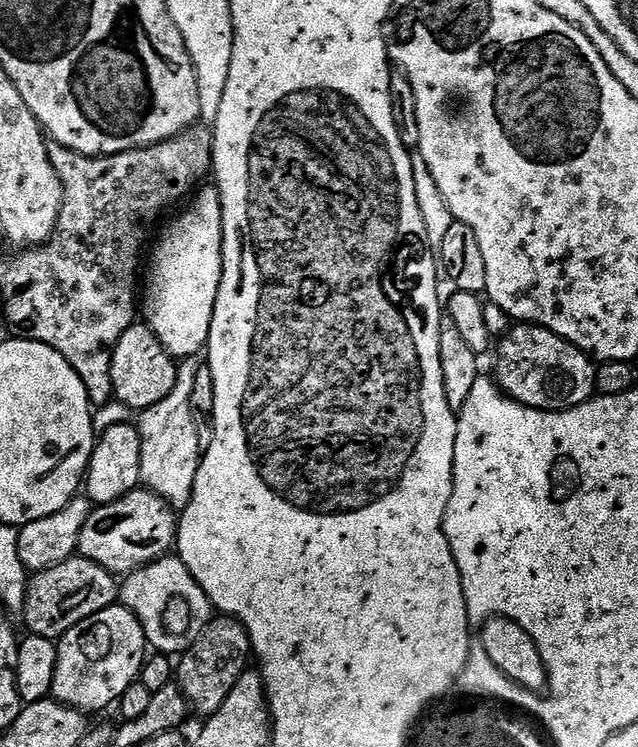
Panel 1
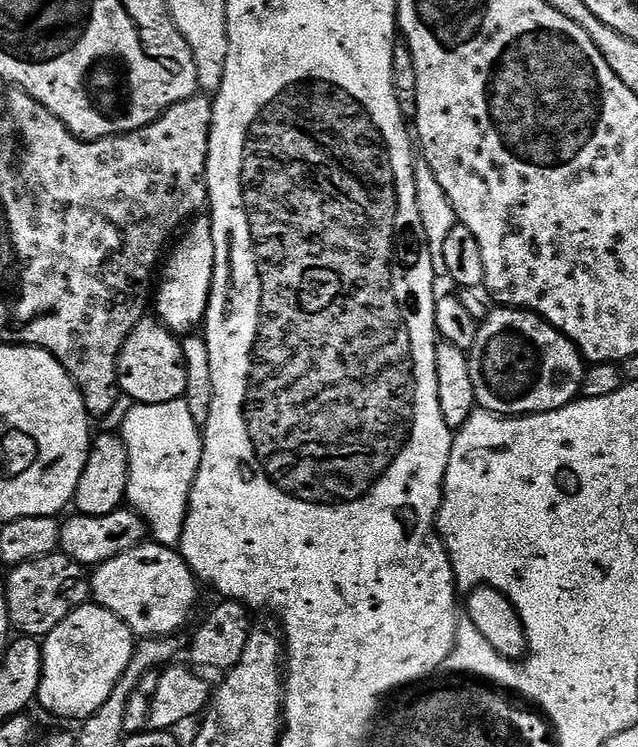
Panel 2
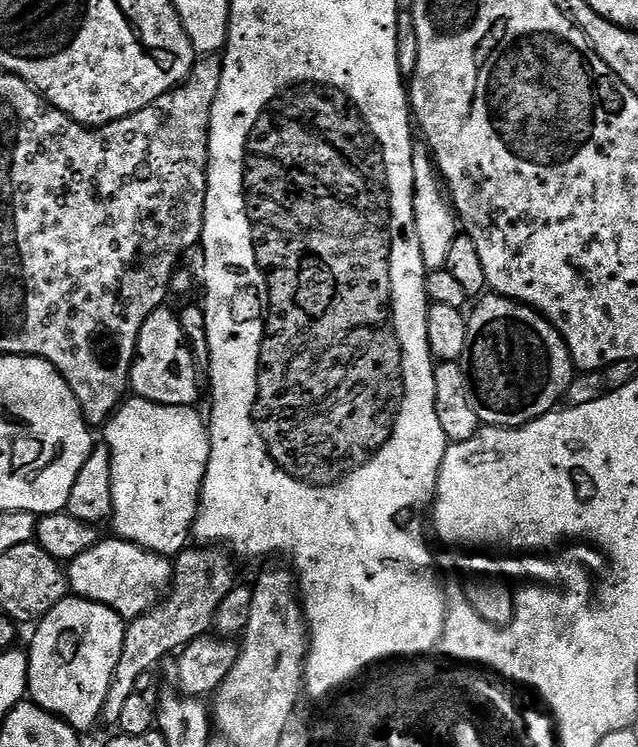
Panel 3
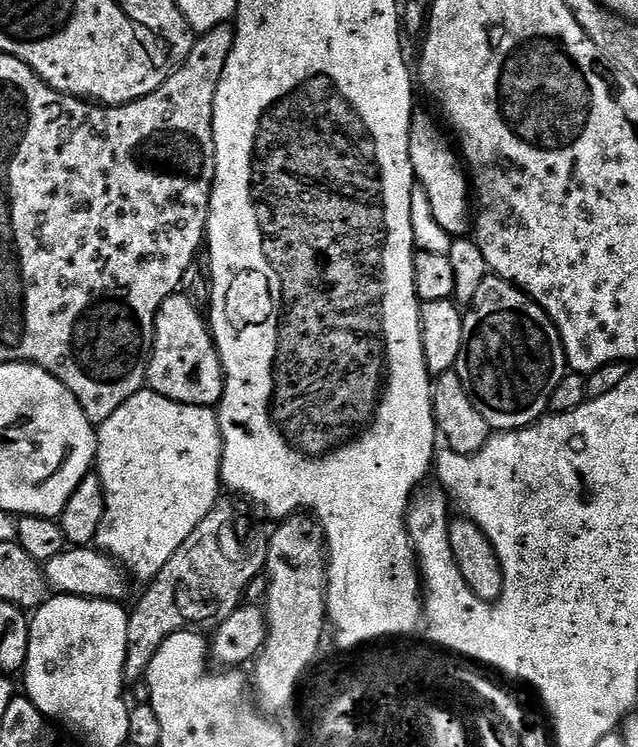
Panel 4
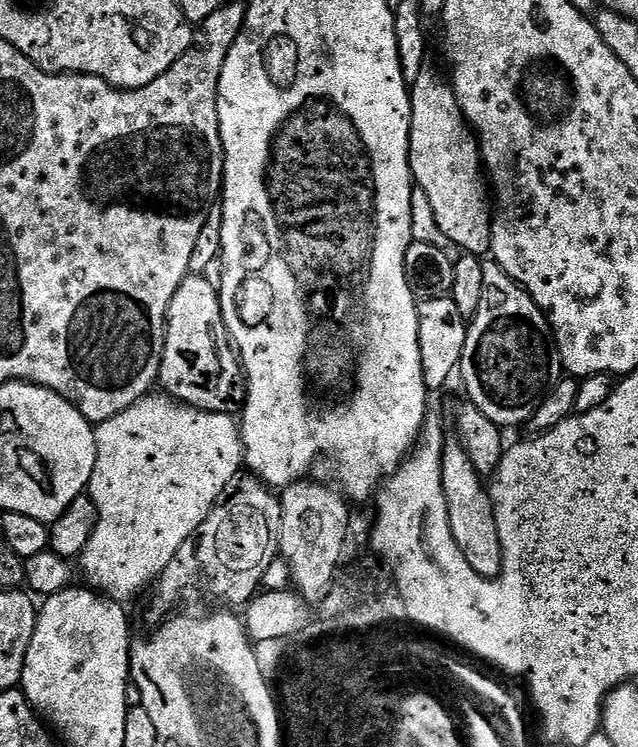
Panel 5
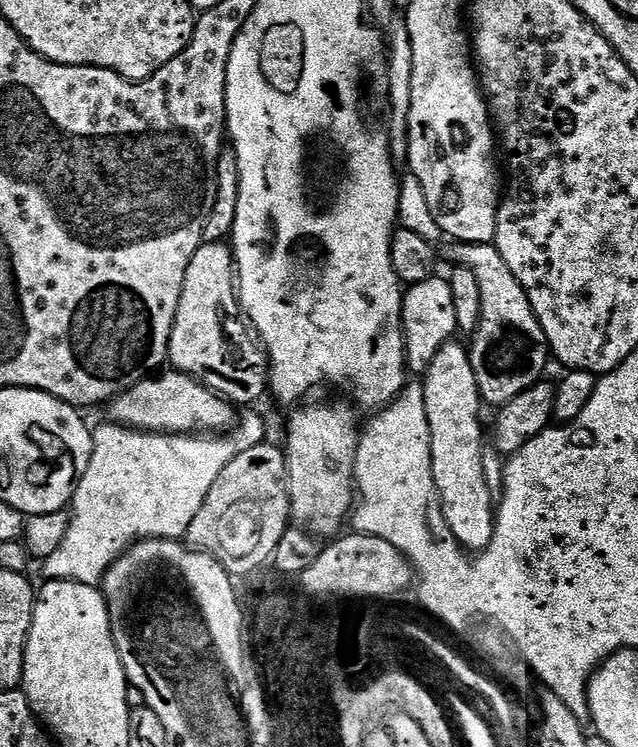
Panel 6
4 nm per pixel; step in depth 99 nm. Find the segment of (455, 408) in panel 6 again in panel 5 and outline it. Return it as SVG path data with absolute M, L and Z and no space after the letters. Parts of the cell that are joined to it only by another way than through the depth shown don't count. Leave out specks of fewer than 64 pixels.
M458 442L444 445L442 456L442 489L445 490L446 506L449 508L450 530L454 534L454 542L458 542L458 550L470 562L470 567L478 574L489 578L500 575L502 566L502 546L498 538L498 526L492 513L492 498L486 491L481 473L476 471L474 462L466 454L466 450Z

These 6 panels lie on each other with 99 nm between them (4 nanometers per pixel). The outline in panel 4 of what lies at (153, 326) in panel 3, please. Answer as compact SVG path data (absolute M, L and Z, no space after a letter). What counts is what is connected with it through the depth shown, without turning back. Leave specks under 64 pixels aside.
M173 294L162 302L156 315L156 340L152 343L152 357L148 359L147 387L153 392L162 394L174 402L182 402L190 406L211 408L219 405L224 393L224 367L220 365L220 355L216 349L216 341L212 339L209 321L200 312L193 301L183 294Z

